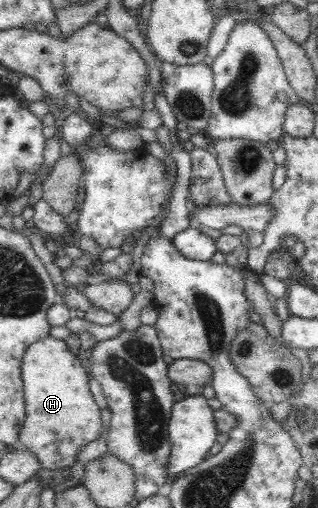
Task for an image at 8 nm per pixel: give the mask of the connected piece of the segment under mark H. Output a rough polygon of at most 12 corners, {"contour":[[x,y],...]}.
{"contour":[[63,340],[26,351],[17,447],[70,468],[101,436],[89,374]]}

